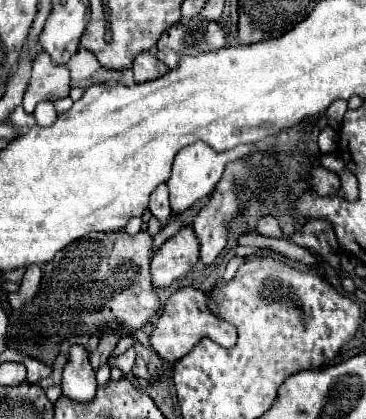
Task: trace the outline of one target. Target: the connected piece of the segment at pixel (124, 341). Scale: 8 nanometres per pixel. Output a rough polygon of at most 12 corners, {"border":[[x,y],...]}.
{"border":[[123,335],[111,351],[111,357],[125,353],[137,343],[133,335]]}

